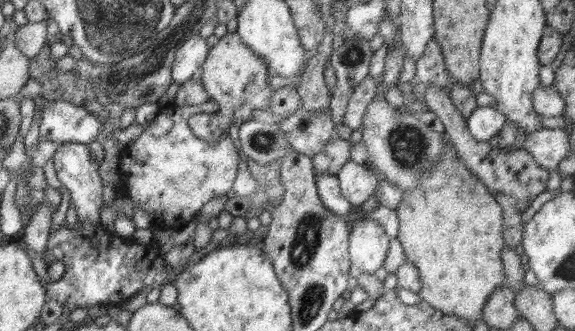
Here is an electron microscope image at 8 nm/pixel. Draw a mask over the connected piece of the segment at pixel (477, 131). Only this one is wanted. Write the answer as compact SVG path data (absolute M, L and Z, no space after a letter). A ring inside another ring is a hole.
M478 106L467 118L467 130L479 142L489 142L493 136L499 134L506 118L494 106Z

